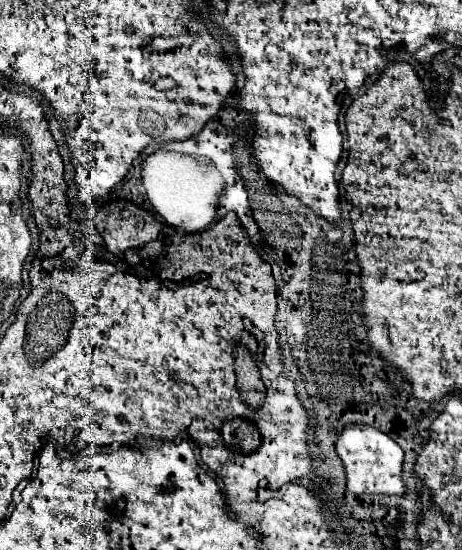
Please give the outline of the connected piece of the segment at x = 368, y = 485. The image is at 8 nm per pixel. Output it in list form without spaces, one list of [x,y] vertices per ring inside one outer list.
[[[346,426],[336,442],[336,452],[346,468],[346,488],[354,494],[394,494],[406,496],[406,484],[402,480],[402,448],[384,432],[372,426]]]

